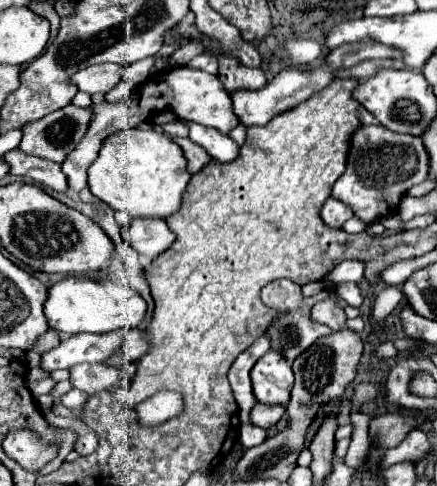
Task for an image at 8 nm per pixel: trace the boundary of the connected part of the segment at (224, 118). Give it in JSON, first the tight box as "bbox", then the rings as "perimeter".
{"bbox":[62,66,240,190],"perimeter":[[[178,66],[162,72],[154,74],[152,78],[148,78],[144,84],[136,86],[132,90],[132,94],[128,98],[124,98],[122,102],[102,102],[102,104],[92,104],[92,118],[90,118],[90,130],[84,134],[82,142],[78,142],[78,146],[66,156],[66,160],[62,162],[62,172],[68,176],[68,186],[72,190],[82,190],[88,186],[88,166],[94,162],[98,148],[102,144],[102,140],[118,130],[126,130],[126,128],[136,128],[138,124],[150,120],[150,116],[154,116],[156,112],[164,112],[164,110],[172,110],[180,120],[190,120],[190,122],[198,122],[204,126],[212,126],[222,134],[230,134],[230,130],[240,124],[234,110],[232,110],[232,100],[230,94],[222,88],[218,76],[210,76],[198,68],[190,68],[190,66]]]}

